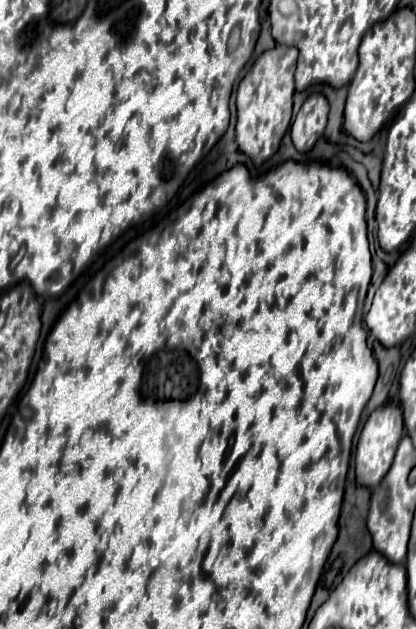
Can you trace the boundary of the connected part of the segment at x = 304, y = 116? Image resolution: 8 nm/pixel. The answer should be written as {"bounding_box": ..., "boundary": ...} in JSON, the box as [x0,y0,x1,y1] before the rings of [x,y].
{"bounding_box":[291,92,327,152],"boundary":[[[319,92],[309,94],[301,110],[297,112],[295,122],[291,124],[291,138],[299,152],[309,152],[313,144],[323,136],[327,126],[327,112],[327,98]]]}

